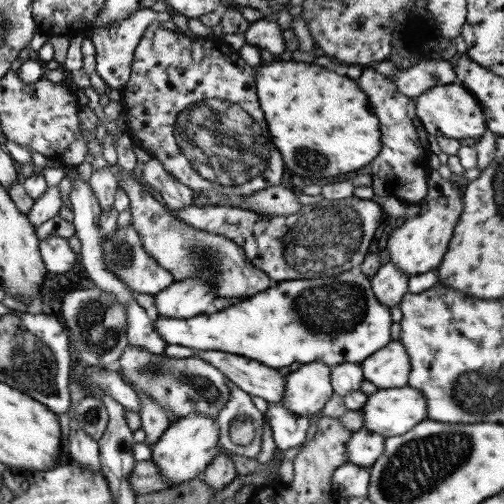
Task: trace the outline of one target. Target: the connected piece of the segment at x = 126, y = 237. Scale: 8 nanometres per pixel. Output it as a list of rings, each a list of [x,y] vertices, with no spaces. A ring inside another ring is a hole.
[[[132,223],[127,226],[117,225],[117,229],[112,234],[102,235],[102,255],[104,255],[108,271],[118,275],[120,281],[126,283],[136,294],[142,292],[142,294],[155,296],[175,282],[174,276],[170,274],[169,270],[158,266],[158,262],[154,258],[150,258],[150,254],[142,246],[140,235],[136,232]]]

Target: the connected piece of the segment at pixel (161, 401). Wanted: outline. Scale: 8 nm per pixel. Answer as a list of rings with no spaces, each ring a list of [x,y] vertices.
[[[126,345],[116,368],[121,369],[121,376],[126,376],[126,381],[132,383],[134,389],[149,394],[149,398],[160,408],[172,412],[178,418],[194,413],[216,418],[230,399],[230,389],[226,385],[228,378],[221,370],[198,356],[172,358],[165,352],[155,355],[142,347]]]

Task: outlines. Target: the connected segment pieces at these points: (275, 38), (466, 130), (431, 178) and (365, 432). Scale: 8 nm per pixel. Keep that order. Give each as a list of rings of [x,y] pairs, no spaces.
[[[266,18],[254,21],[245,33],[247,44],[266,49],[275,57],[285,50],[284,34],[276,20]]]
[[[458,82],[429,88],[415,99],[415,111],[430,137],[442,135],[456,140],[480,138],[487,131],[486,119],[480,103]]]
[[[437,168],[429,170],[427,176],[428,192],[417,204],[420,212],[413,218],[405,218],[394,225],[388,239],[387,249],[390,262],[402,270],[406,276],[424,274],[440,267],[454,233],[454,227],[463,211],[463,187],[443,178]]]
[[[366,427],[352,433],[347,446],[349,461],[358,466],[371,467],[385,452],[387,437],[376,434]]]

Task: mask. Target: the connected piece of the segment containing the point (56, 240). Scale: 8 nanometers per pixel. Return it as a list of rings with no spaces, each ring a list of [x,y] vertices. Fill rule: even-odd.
[[[49,235],[40,241],[39,248],[47,272],[64,274],[76,264],[76,254],[70,249],[67,238]]]

